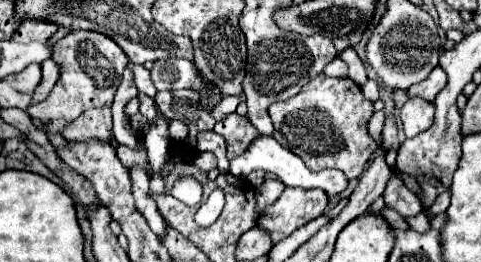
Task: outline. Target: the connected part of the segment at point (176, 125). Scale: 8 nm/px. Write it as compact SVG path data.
M171 120L169 125L170 137L176 141L183 141L188 136L188 127L182 121Z

